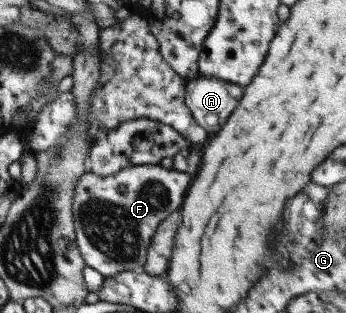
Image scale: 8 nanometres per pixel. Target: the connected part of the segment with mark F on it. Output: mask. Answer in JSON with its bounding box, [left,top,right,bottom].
[71,164,192,278]

